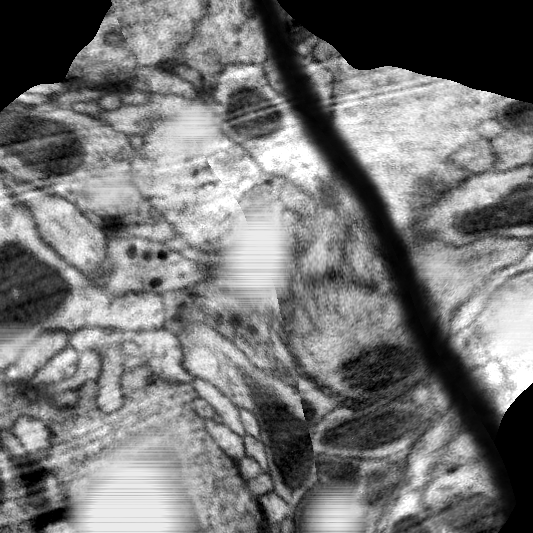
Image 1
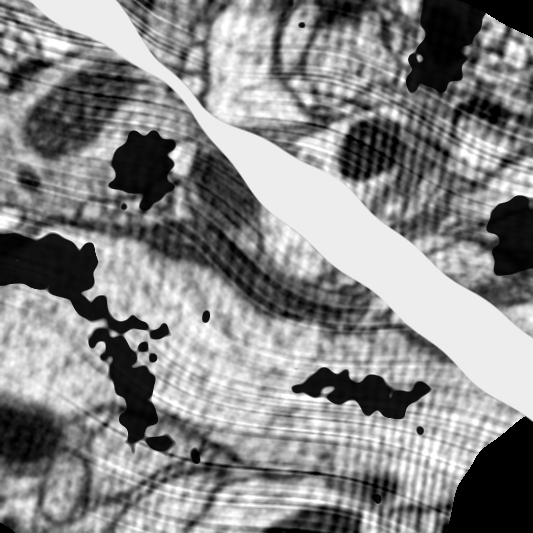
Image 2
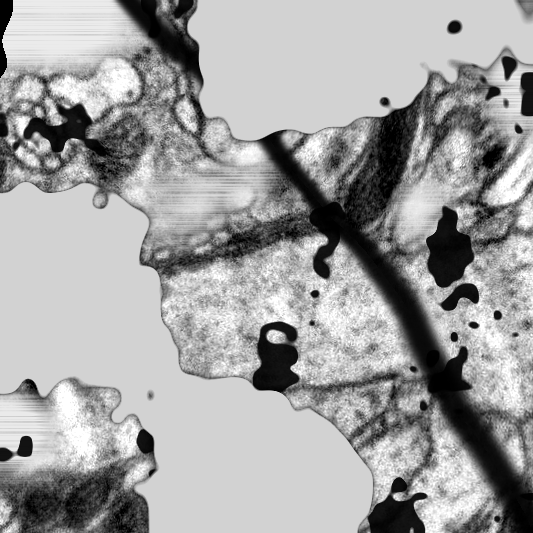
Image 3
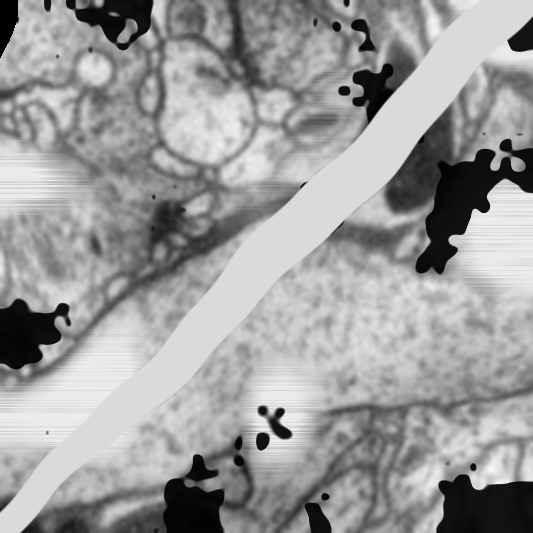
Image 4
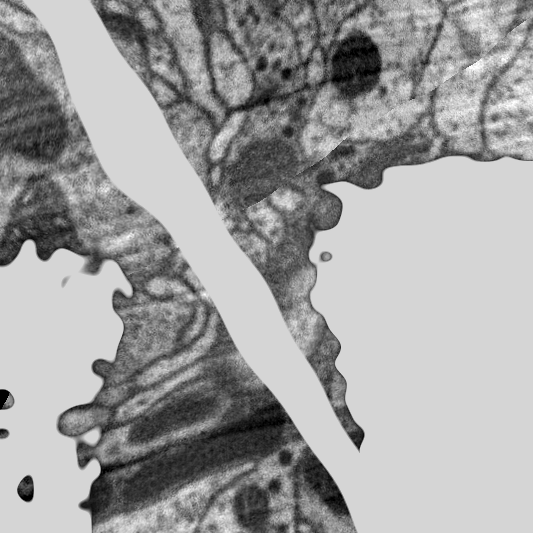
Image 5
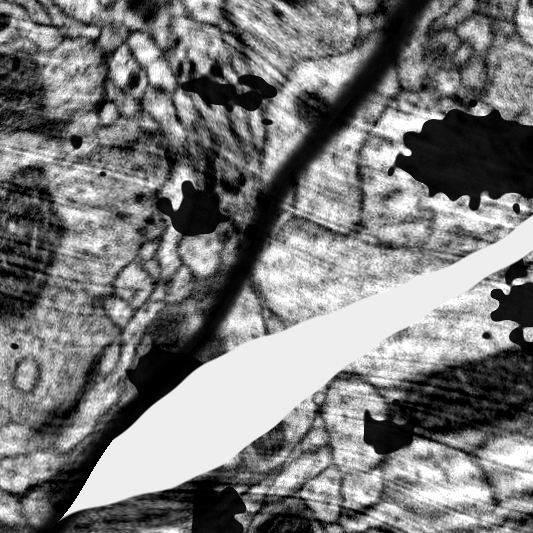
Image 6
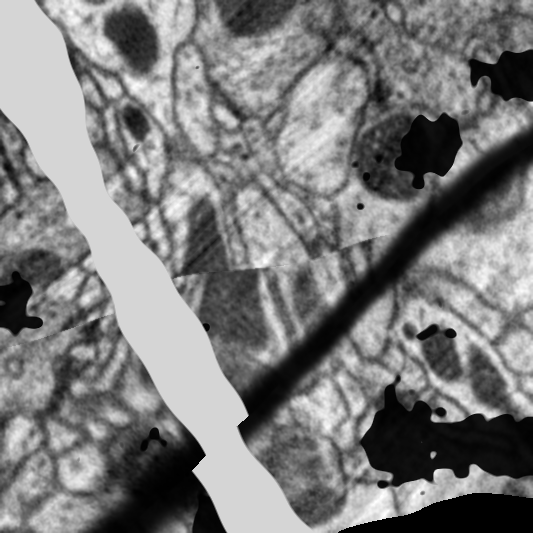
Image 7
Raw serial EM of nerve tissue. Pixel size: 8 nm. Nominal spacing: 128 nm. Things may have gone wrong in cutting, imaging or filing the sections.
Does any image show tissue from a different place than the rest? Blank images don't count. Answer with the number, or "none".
none

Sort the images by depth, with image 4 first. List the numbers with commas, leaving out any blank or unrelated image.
4, 3, 2, 5, 6, 1, 7

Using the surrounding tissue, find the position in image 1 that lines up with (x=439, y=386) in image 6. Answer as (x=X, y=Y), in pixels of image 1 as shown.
(x=405, y=204)

